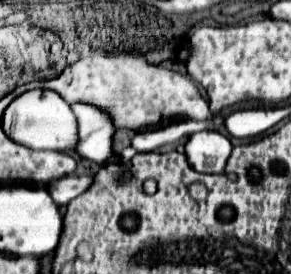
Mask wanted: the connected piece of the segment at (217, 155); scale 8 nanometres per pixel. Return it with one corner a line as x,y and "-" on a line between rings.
218,131
194,133
186,143
186,159
200,173
222,173
230,153
232,145
228,137

